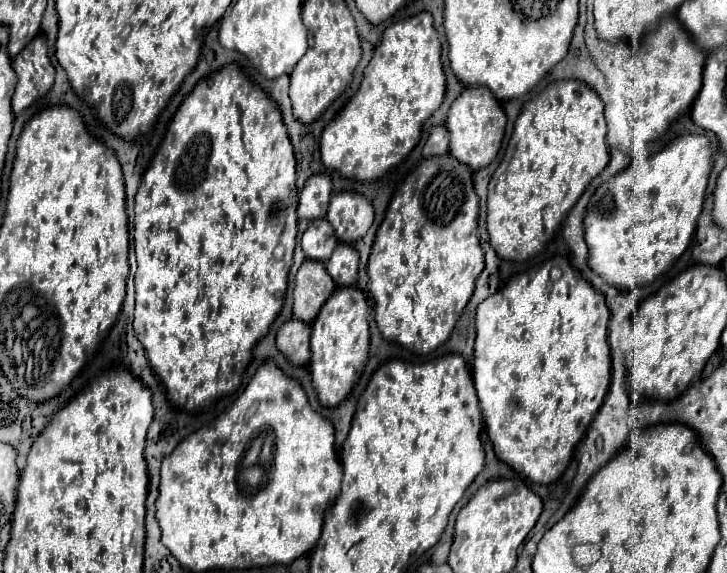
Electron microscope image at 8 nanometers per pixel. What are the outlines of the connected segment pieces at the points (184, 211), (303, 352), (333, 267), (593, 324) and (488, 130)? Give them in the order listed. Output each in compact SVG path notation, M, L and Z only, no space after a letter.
M227 65L221 71L201 79L197 87L187 95L179 111L175 113L163 143L157 149L157 155L151 161L151 167L145 171L139 191L135 195L135 227L133 227L133 249L137 255L137 273L135 273L135 321L133 329L141 345L147 353L147 363L153 373L159 377L163 387L167 389L167 397L175 407L181 407L189 413L201 411L205 405L215 399L237 391L241 385L243 373L253 359L253 349L261 337L267 335L269 325L279 315L285 291L287 277L293 263L295 237L297 237L297 185L295 185L295 155L291 139L287 137L287 129L281 121L279 107L271 101L271 97L255 87L237 65Z
M291 319L277 331L277 349L295 365L301 367L309 361L309 337L311 327L299 319Z
M339 243L327 263L327 273L333 277L337 287L355 285L359 271L359 253L345 243Z
M553 257L553 259L545 261L539 269L531 269L527 273L511 277L511 281L507 281L495 295L487 297L477 307L477 339L475 339L475 357L473 357L473 381L475 381L481 413L483 413L485 425L487 425L487 433L491 429L489 439L493 443L495 455L503 463L507 463L513 471L525 475L533 483L549 485L549 483L555 483L565 473L567 465L573 459L577 445L585 437L589 423L595 419L595 415L603 403L603 397L609 389L609 377L611 377L609 375L611 373L611 355L609 355L609 343L607 343L607 323L609 323L609 309L605 305L603 293L595 291L591 287L591 283L585 281L583 275L579 275L579 271L565 257Z
M465 87L463 93L453 101L447 115L449 153L473 171L483 169L497 157L505 135L505 127L507 115L501 109L499 101L493 97L493 93L485 87Z

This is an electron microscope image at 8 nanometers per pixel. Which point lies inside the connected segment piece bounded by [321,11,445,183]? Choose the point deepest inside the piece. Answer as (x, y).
(404, 84)

